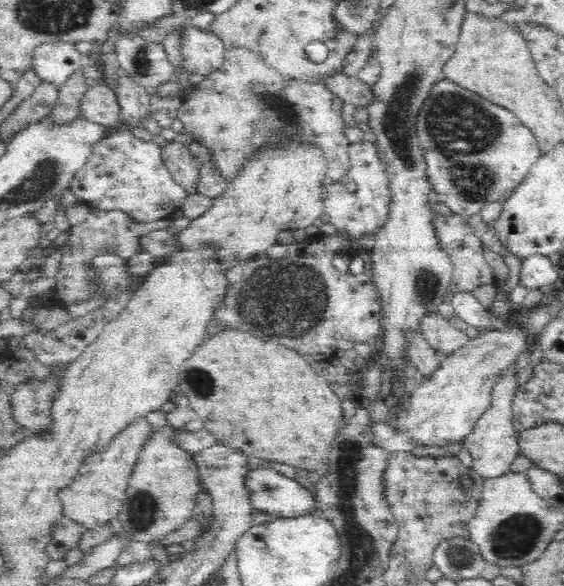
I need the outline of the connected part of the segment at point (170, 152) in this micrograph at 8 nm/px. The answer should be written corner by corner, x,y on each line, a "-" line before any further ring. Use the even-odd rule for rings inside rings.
170,141
165,146
158,146
162,165
173,178
185,187
193,187
197,181
197,164
189,153
188,146
177,141

